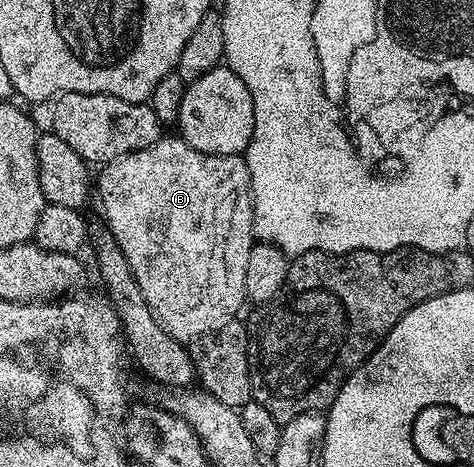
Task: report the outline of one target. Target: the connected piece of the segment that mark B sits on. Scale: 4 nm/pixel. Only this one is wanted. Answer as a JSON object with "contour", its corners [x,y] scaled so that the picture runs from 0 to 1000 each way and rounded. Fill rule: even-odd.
{"contour":[[[344,291],[319,308],[310,321],[289,321],[222,349],[213,358],[215,375],[203,381],[203,424],[215,430],[219,482],[232,490],[245,522],[253,522],[253,540],[270,557],[278,585],[287,591],[287,608],[295,608],[295,625],[304,625],[304,642],[312,642],[312,660],[321,660],[321,677],[329,677],[329,694],[354,711],[371,728],[388,737],[407,734],[409,726],[430,719],[430,711],[447,711],[475,690],[504,679],[502,662],[521,645],[515,617],[515,589],[523,576],[523,540],[540,516],[536,507],[536,422],[527,409],[523,351],[508,330],[432,330],[399,313],[382,291]]]}

